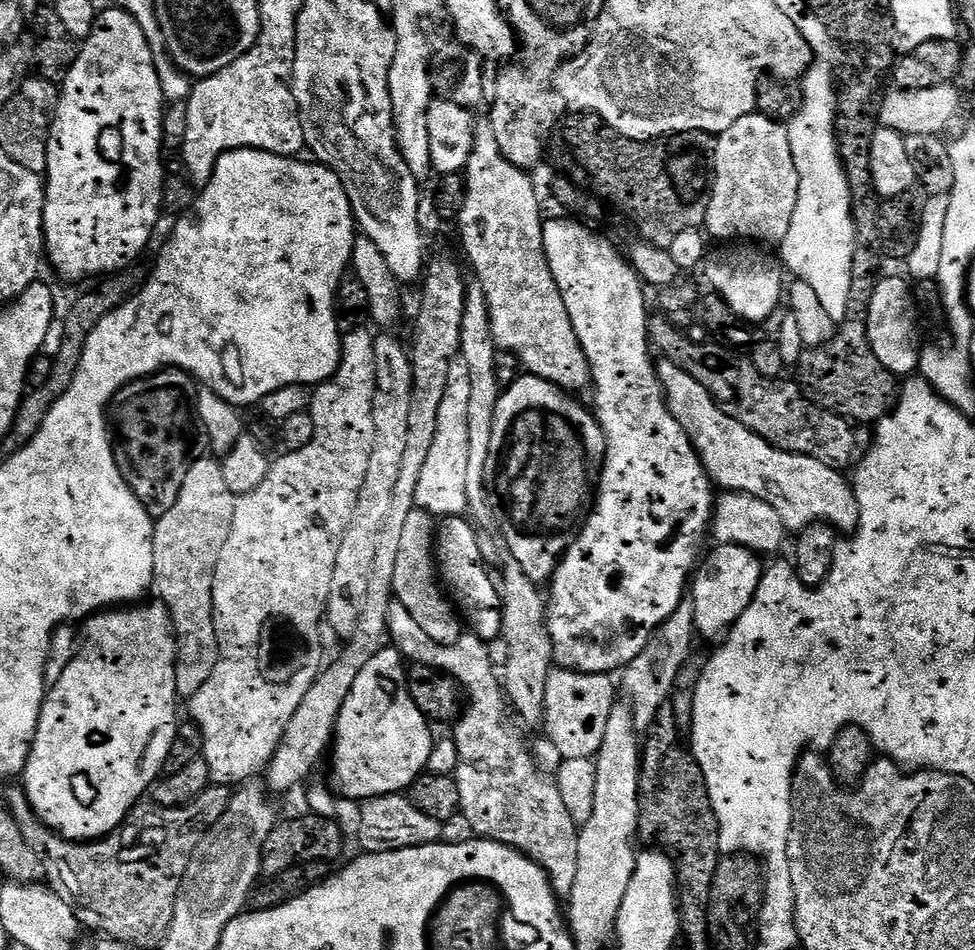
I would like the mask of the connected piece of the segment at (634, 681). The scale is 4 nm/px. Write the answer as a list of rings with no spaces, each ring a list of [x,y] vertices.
[[[686,598],[678,606],[678,610],[674,610],[674,614],[670,614],[670,618],[652,635],[646,650],[642,650],[642,654],[638,654],[638,658],[634,658],[634,662],[623,669],[622,692],[623,695],[624,692],[628,695],[626,703],[634,714],[637,729],[646,730],[651,726],[661,708],[669,703],[676,686],[678,670],[682,670],[684,663],[693,656],[692,643],[697,643],[697,640],[694,602],[691,598]]]

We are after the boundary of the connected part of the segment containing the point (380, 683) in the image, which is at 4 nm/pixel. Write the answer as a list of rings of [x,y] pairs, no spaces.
[[[389,646],[374,654],[374,658],[366,662],[362,674],[358,674],[354,686],[350,689],[350,698],[346,698],[342,714],[338,714],[336,735],[330,745],[333,780],[331,783],[335,791],[341,797],[349,796],[357,802],[403,793],[428,767],[430,750],[434,743],[434,735],[432,736],[428,727],[428,717],[422,714],[422,710],[418,710],[414,698],[410,698],[406,661],[400,655],[400,651],[394,646]]]

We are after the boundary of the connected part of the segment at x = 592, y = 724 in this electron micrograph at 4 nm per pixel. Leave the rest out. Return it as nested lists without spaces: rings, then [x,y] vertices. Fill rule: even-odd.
[[[557,667],[548,673],[546,706],[542,730],[556,747],[561,761],[582,758],[593,759],[606,738],[606,725],[610,723],[610,710],[618,703],[618,684],[603,672],[572,672]]]

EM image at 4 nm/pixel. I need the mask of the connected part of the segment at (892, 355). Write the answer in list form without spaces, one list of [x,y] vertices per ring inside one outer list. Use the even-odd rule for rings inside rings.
[[[903,275],[886,276],[878,280],[874,296],[870,298],[868,341],[878,362],[882,362],[886,370],[898,377],[908,378],[920,367],[920,316],[916,313],[916,300],[912,297],[913,285]]]

